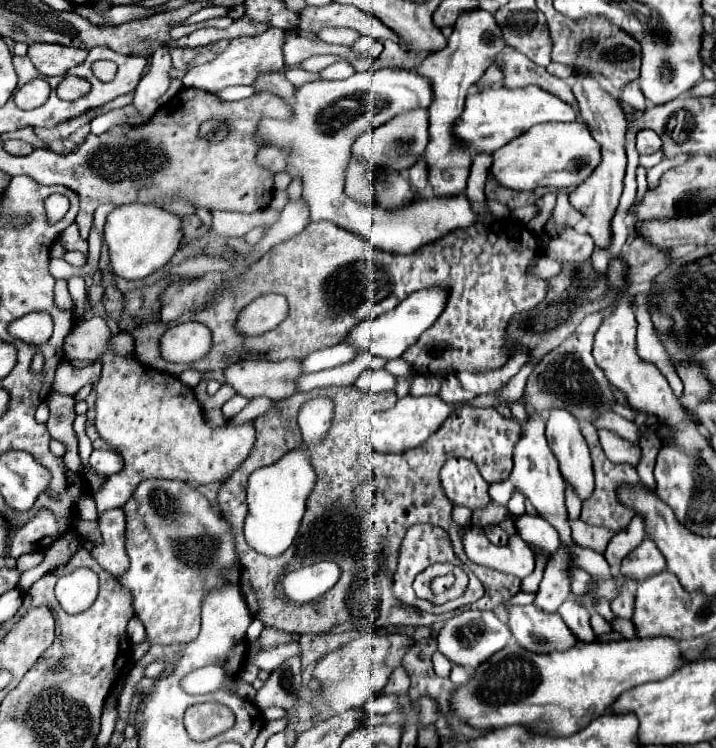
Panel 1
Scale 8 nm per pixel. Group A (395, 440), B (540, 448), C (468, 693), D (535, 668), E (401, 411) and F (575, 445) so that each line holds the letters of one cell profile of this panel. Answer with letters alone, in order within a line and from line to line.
A E
B
C D
F

